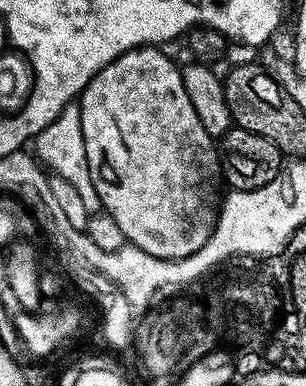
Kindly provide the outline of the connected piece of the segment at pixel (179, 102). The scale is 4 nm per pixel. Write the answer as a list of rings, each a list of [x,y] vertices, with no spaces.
[[[139,47],[108,63],[108,67],[100,70],[80,94],[80,123],[84,131],[86,166],[92,175],[92,187],[96,187],[98,205],[106,215],[116,221],[129,244],[153,257],[175,261],[200,251],[200,247],[204,247],[204,243],[208,243],[208,239],[214,234],[214,226],[220,216],[220,149],[215,138],[210,137],[208,131],[204,131],[204,123],[200,123],[200,115],[196,115],[196,107],[192,107],[192,99],[188,99],[188,91],[184,91],[179,62],[174,62],[168,54],[162,52],[166,51],[158,47]]]

